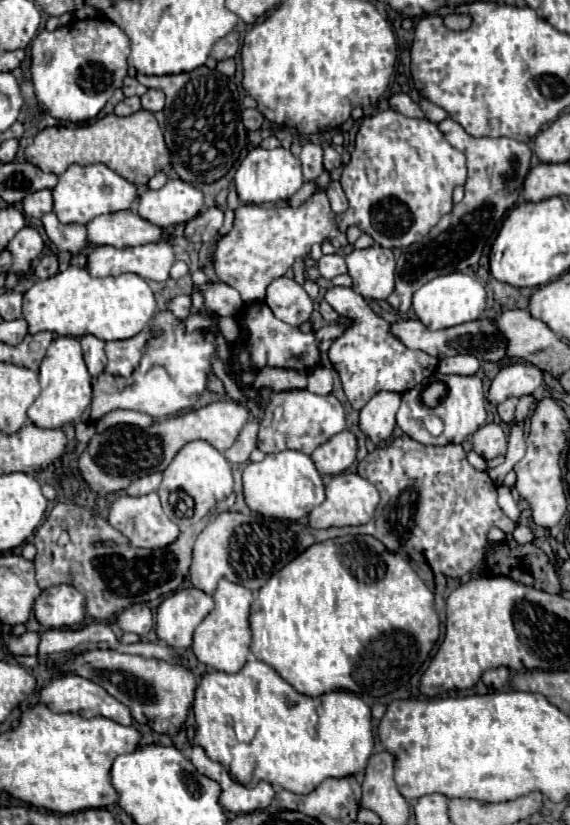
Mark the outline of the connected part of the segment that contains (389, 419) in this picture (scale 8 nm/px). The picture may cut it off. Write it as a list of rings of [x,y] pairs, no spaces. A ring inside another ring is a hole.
[[[376,393],[360,409],[360,429],[372,439],[372,443],[386,441],[396,427],[396,411],[400,405],[400,393]]]

